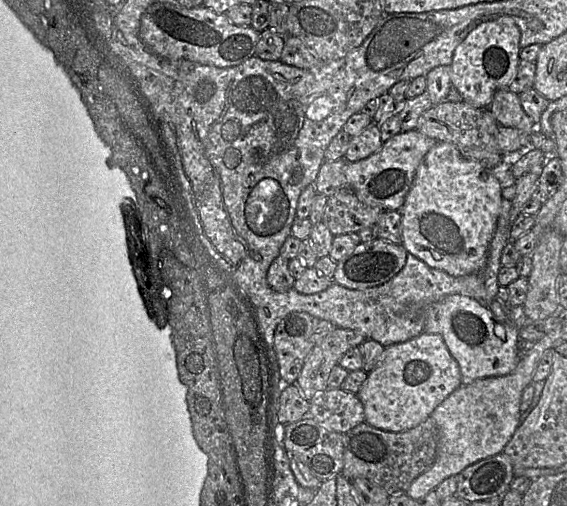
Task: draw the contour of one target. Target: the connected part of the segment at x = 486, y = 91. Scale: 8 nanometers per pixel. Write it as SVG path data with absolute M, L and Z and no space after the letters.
M509 18L483 22L461 41L453 53L450 78L463 101L475 108L489 108L495 93L508 88L520 63L519 41L520 30Z

